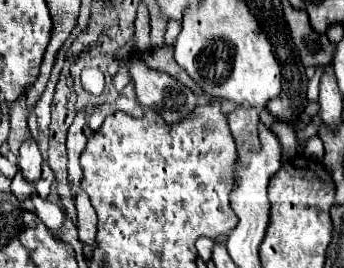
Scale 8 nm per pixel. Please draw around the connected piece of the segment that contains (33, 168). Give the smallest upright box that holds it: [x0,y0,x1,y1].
[19,140,41,182]

